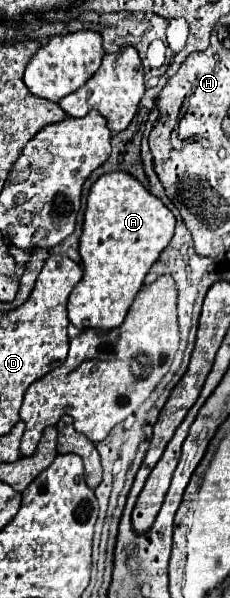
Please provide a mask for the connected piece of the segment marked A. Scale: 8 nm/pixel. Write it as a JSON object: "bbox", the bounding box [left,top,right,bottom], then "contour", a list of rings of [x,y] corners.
{"bbox":[68,172,176,330],"contour":[[[110,172],[100,176],[88,196],[84,228],[80,236],[80,256],[84,278],[68,298],[70,322],[84,328],[112,330],[120,326],[142,288],[144,276],[158,260],[164,246],[174,236],[176,216],[160,198],[150,194],[134,176]]]}

